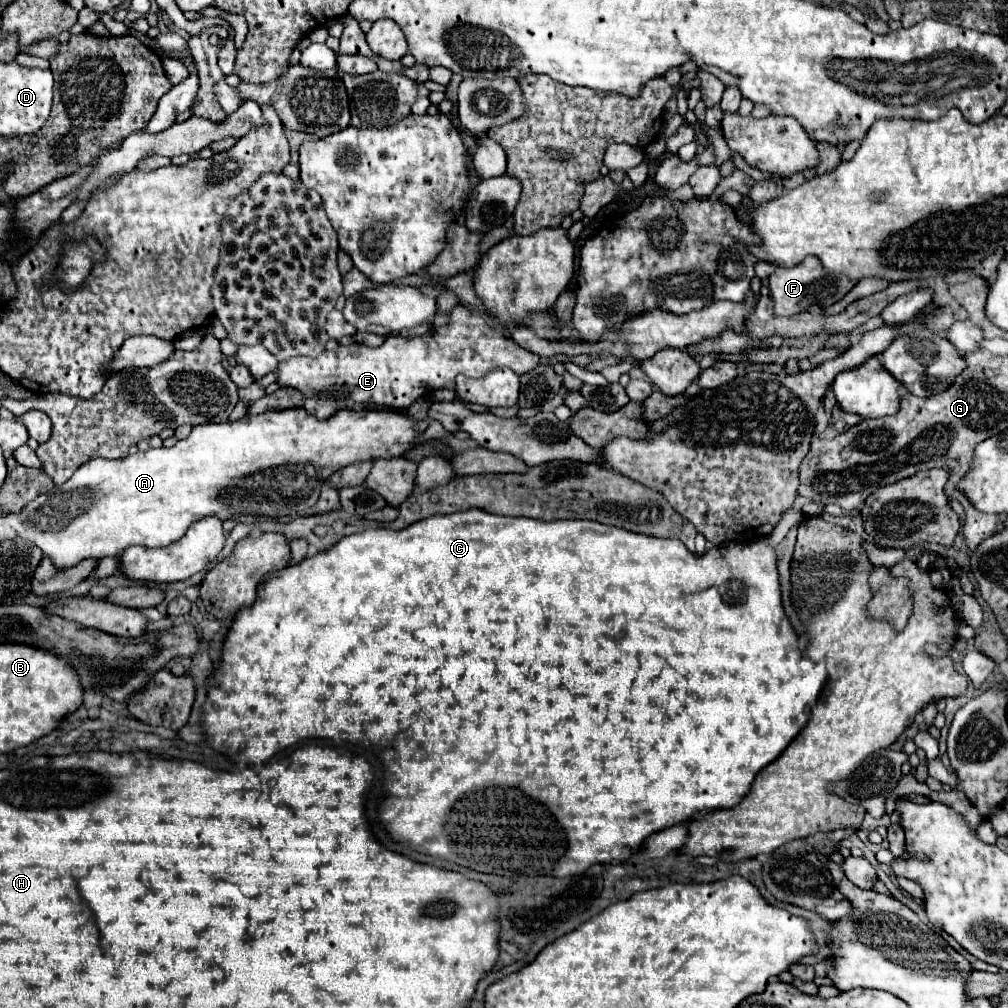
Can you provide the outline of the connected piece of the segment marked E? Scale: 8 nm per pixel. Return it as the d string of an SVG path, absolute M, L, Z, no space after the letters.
M458 304L450 314L450 322L442 330L432 330L426 336L416 336L416 338L388 336L384 340L384 344L378 348L370 348L370 346L352 342L348 346L338 346L336 350L326 350L316 358L296 356L296 358L290 358L290 360L284 360L278 364L278 380L276 382L280 388L300 390L304 394L304 410L314 414L318 420L322 420L322 418L330 418L330 416L338 414L340 410L352 410L354 404L374 404L374 406L404 410L414 400L424 396L428 390L440 390L440 388L454 390L456 388L454 378L458 374L464 374L470 378L480 378L494 368L506 366L520 376L520 374L536 368L538 362L540 362L538 354L518 346L512 338L506 338L500 330L492 328L490 318L484 312L470 310L462 304Z

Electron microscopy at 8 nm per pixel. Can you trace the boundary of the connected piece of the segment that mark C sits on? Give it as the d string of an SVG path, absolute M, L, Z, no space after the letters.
M470 508L466 512L454 512L454 514L434 514L424 520L418 520L416 524L404 528L404 530L390 530L390 528L368 528L360 534L344 536L336 546L332 546L326 552L318 552L312 558L304 558L302 562L288 566L284 570L278 570L276 574L270 574L266 582L258 586L258 598L254 606L244 608L236 614L236 620L226 636L224 650L222 650L222 662L220 668L214 672L208 684L208 698L204 704L202 714L202 726L206 730L206 738L212 748L224 752L232 762L236 764L262 764L268 762L276 752L298 744L300 740L310 738L328 738L328 740L342 740L342 742L368 742L376 754L380 756L384 768L386 768L386 790L388 798L380 806L380 820L392 840L412 844L414 850L446 858L450 862L456 862L460 866L488 872L488 874L500 874L500 876L556 876L566 878L572 874L582 874L592 864L606 864L606 862L626 862L632 854L636 854L648 836L676 826L680 822L686 822L692 814L702 810L720 810L720 808L732 808L736 806L744 794L748 794L756 774L774 762L786 746L796 738L796 734L804 728L804 724L810 718L812 706L816 706L824 684L828 682L828 668L824 668L818 662L808 662L802 656L802 650L796 648L798 634L790 622L790 618L784 612L782 596L780 596L780 576L778 576L778 562L776 552L770 546L768 538L754 540L750 544L722 544L706 550L704 554L692 554L688 548L676 540L676 538L656 538L646 534L636 534L630 530L620 530L616 526L604 526L600 522L592 520L532 520L532 518L508 518L508 516L496 516L492 512L484 512L480 508Z

